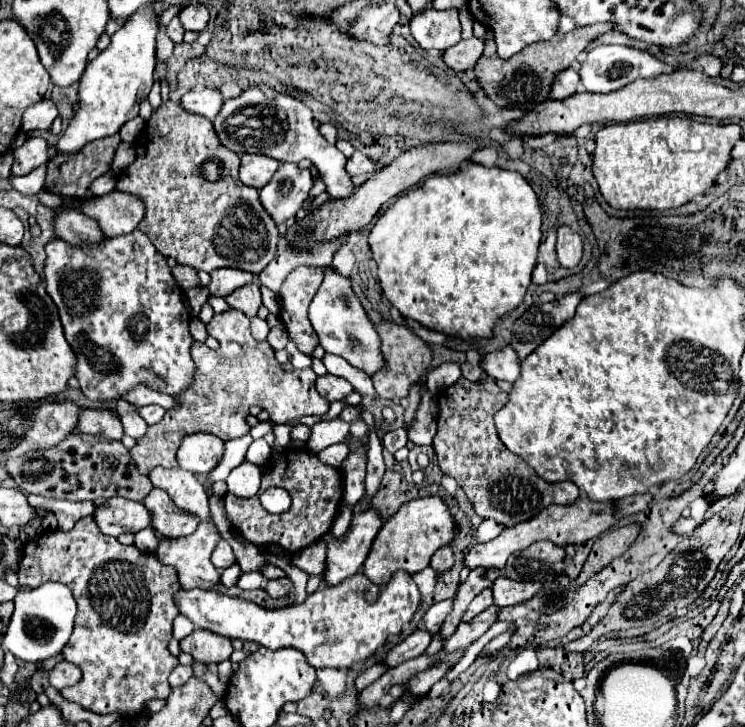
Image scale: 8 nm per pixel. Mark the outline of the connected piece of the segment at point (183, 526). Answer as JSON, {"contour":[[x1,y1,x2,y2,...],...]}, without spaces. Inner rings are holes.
{"contour":[[154,488,152,494,144,498,144,506,152,510,152,526,158,530,158,534,168,538,188,536,200,524,200,518,196,518,196,514,180,510,160,488]]}

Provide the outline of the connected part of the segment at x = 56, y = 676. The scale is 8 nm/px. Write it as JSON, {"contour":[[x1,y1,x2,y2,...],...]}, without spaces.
{"contour":[[62,660,60,664,56,664,52,670,50,670,50,684,56,688,56,690,62,690,62,688,68,688,68,686,74,686,80,682,80,668,68,660]]}

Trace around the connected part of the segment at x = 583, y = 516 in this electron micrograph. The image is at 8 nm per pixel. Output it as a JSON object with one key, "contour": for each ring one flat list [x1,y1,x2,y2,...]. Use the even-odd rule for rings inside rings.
{"contour":[[578,498,570,506,548,506,548,510,544,510,544,514,536,514,536,518,530,518,528,522,520,522,520,526,504,528,498,538,490,540,490,542,474,544,468,552,468,560,464,562,464,566,468,570,474,570,478,566,502,568,510,554,520,552,534,542,550,540,550,542,554,542,556,546,562,546,562,548,568,546,568,544,584,544,588,540,600,536,602,532,606,532,612,524,614,524,612,502,592,502,588,498]]}

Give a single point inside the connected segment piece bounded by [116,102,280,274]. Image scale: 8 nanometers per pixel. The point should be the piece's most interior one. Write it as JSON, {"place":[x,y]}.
{"place":[199,212]}

